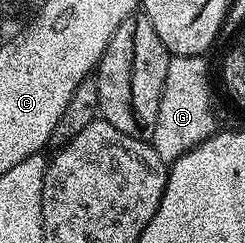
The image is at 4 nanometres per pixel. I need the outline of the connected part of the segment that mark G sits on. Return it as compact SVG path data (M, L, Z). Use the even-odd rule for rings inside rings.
M173 55L164 80L164 92L160 96L160 112L156 120L156 132L152 139L155 152L160 160L173 164L177 158L195 150L205 138L215 133L214 102L210 99L210 78L208 64L203 55L190 57Z

